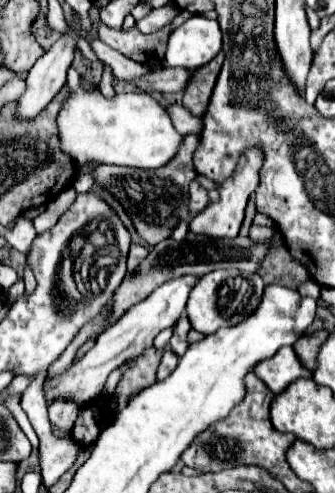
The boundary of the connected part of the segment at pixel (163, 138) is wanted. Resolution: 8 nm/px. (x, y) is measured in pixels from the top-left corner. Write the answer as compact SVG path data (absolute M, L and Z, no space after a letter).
M70 67L66 84L71 88L69 100L65 100L57 126L61 136L61 150L69 154L77 166L83 166L89 160L101 164L117 164L129 168L161 168L179 152L183 136L175 130L167 108L161 106L147 92L117 94L113 100L107 100L99 92L87 92L79 86L79 74Z

